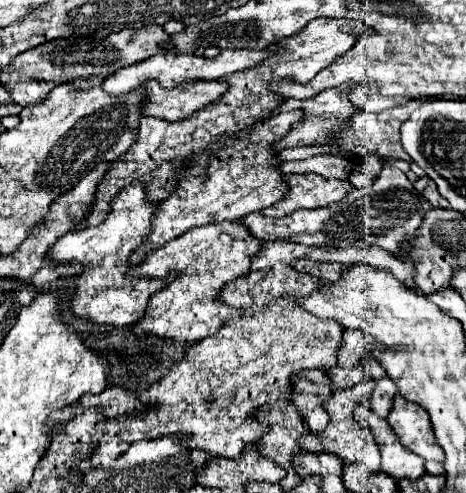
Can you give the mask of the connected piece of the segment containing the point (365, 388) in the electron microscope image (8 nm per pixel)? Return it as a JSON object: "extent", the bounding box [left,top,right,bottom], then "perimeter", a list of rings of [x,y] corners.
{"extent":[302,380,380,470],"perimeter":[[[362,380],[358,382],[356,386],[352,388],[346,388],[342,392],[334,392],[334,396],[330,396],[330,400],[326,400],[326,410],[330,412],[332,416],[332,422],[326,426],[324,432],[318,432],[318,434],[310,434],[310,436],[304,436],[302,438],[302,448],[306,452],[326,452],[332,453],[336,456],[340,456],[346,464],[352,464],[352,462],[362,462],[362,464],[368,464],[370,470],[378,470],[380,468],[380,454],[378,454],[378,446],[374,444],[374,438],[372,434],[368,432],[368,428],[362,428],[352,412],[366,402],[366,394],[370,394],[374,390],[374,382],[372,380]]]}

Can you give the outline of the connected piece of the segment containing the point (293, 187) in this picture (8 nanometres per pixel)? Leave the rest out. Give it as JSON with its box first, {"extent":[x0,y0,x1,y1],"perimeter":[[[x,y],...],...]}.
{"extent":[264,174,354,216],"perimeter":[[[290,174],[290,192],[278,204],[264,208],[266,216],[288,216],[300,208],[326,208],[340,202],[354,186],[348,180],[324,178],[318,174]]]}

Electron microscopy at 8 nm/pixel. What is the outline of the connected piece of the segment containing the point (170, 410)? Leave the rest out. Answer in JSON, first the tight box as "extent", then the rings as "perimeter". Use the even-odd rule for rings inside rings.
{"extent":[88,220,344,468],"perimeter":[[[240,220],[198,226],[182,236],[182,288],[186,288],[186,284],[202,284],[202,292],[214,292],[214,296],[222,296],[222,304],[226,304],[226,308],[236,316],[242,316],[242,320],[234,320],[238,328],[222,328],[222,322],[218,322],[218,332],[212,332],[212,336],[202,336],[202,340],[194,340],[194,346],[186,358],[174,366],[170,374],[140,394],[140,400],[146,404],[156,402],[156,414],[146,416],[140,412],[132,418],[108,420],[104,424],[104,436],[98,443],[98,450],[88,460],[92,468],[111,465],[136,440],[154,440],[160,436],[192,436],[192,440],[186,442],[190,448],[206,450],[212,456],[238,458],[248,444],[254,444],[254,440],[262,436],[262,424],[254,420],[254,412],[264,404],[276,402],[280,398],[290,400],[292,376],[296,372],[308,368],[334,368],[338,364],[338,350],[342,346],[344,330],[334,320],[318,320],[298,302],[300,298],[310,296],[310,292],[322,288],[326,280],[308,272],[298,272],[288,264],[278,264],[268,272],[248,274],[252,258],[262,250],[262,244],[264,240],[254,240],[254,236],[242,228]],[[186,264],[214,264],[210,272],[222,272],[222,276],[226,276],[226,284],[214,284],[214,280],[186,280]]]}

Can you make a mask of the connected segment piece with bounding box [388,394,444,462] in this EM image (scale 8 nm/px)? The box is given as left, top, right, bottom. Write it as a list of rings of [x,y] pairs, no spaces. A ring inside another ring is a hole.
[[[396,394],[388,422],[408,450],[422,456],[424,460],[444,460],[444,452],[436,444],[434,430],[430,428],[430,416],[426,416],[424,408],[418,408]]]

